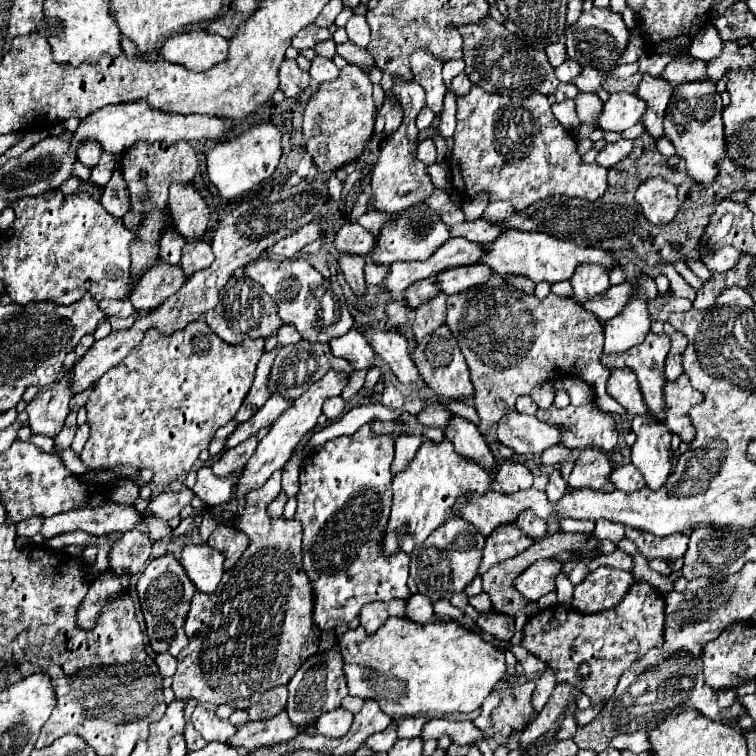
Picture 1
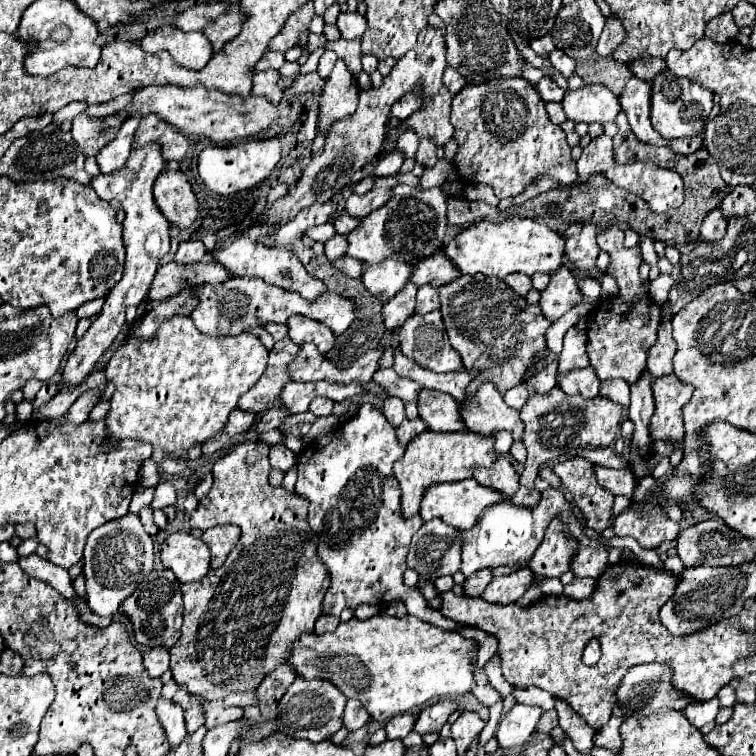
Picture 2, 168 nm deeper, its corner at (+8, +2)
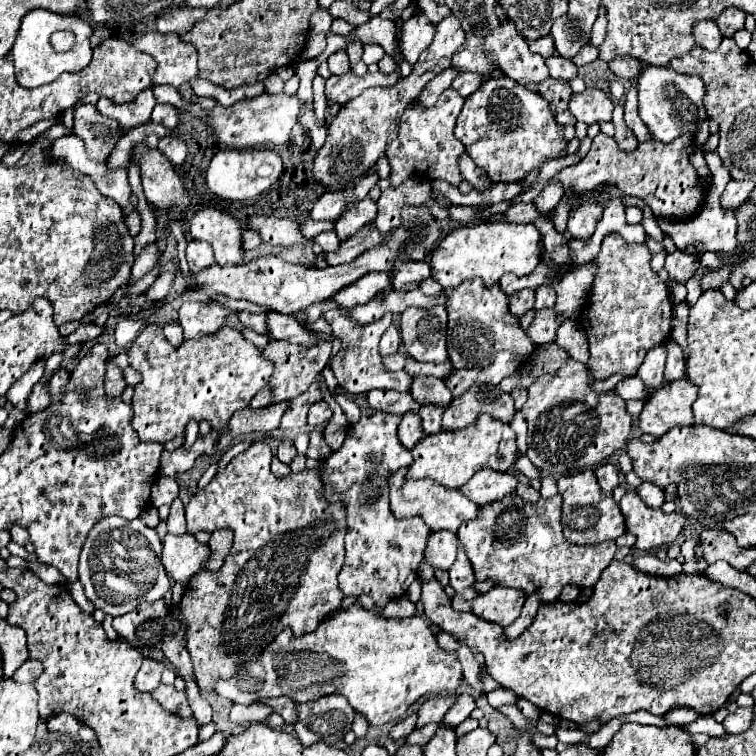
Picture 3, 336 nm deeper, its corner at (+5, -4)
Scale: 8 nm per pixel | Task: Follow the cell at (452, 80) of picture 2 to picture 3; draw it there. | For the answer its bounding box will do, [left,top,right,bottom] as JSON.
[452,73,482,97]

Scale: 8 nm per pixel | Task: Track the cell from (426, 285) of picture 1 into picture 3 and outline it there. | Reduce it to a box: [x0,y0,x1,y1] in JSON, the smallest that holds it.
[380,321,400,355]

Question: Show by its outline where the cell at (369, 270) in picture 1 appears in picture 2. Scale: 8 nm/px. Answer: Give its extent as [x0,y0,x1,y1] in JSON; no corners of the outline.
[333,255,363,279]

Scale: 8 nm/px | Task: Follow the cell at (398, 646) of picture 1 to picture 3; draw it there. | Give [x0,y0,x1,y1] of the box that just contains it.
[216,605,462,727]

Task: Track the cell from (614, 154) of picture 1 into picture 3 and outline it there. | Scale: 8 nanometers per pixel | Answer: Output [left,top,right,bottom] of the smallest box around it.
[552,133,702,215]

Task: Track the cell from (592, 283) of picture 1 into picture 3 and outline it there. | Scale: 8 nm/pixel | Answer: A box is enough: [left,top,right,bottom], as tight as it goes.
[568,203,602,241]

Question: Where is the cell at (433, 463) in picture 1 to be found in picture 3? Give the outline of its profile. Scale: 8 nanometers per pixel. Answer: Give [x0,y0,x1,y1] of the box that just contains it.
[406,415,516,487]

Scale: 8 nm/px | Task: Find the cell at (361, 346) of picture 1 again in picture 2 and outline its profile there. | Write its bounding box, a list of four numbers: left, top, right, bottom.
[287,315,337,353]

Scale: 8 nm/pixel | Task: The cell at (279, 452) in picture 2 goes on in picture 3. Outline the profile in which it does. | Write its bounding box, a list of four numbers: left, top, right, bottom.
[276,439,296,463]

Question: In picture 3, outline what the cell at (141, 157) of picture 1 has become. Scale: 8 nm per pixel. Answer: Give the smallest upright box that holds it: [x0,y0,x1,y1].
[152,105,178,131]

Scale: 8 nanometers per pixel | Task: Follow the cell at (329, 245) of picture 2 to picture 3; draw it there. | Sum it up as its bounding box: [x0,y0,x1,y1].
[314,233,340,253]

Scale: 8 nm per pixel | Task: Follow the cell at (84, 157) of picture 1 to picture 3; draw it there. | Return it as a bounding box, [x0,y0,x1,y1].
[74,105,122,163]

